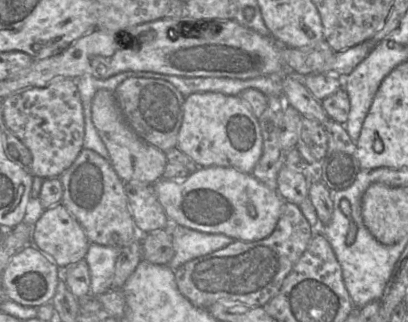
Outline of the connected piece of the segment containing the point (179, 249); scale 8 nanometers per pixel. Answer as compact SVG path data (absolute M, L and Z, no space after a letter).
M170 224L174 256L168 266L175 270L195 258L225 248L234 240L223 234L210 234L192 230L179 224Z

